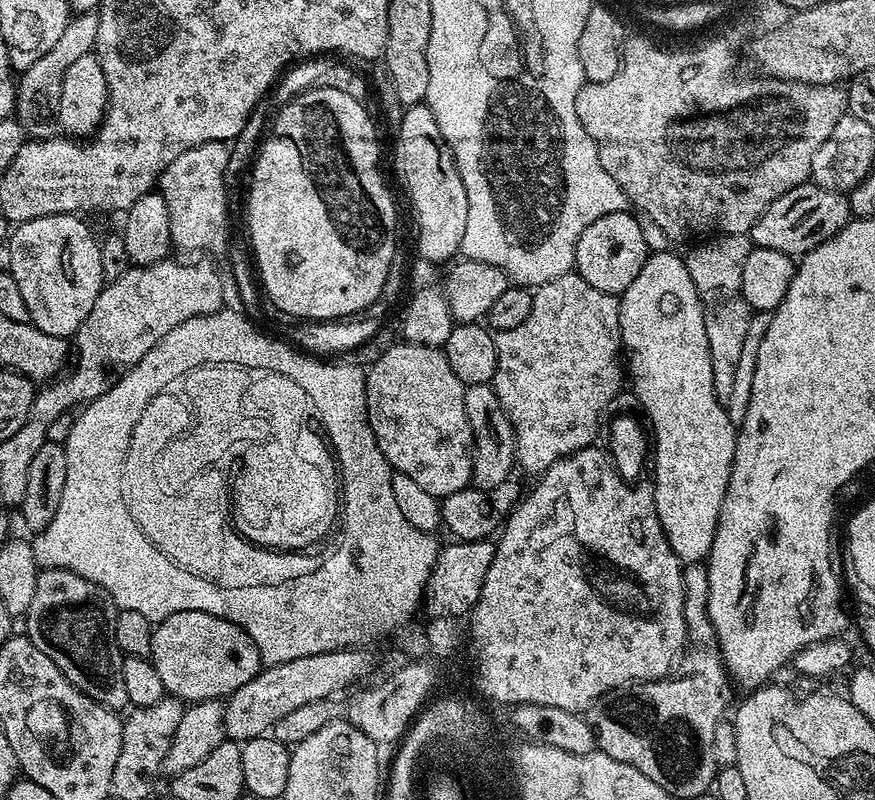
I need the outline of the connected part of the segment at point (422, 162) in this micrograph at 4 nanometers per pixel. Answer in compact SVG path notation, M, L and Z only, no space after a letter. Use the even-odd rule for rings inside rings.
M409 104L398 117L400 125L396 128L396 172L408 191L408 200L412 203L412 212L416 215L416 248L424 260L432 264L440 264L443 260L451 261L462 246L462 234L466 234L466 186L462 186L462 178L456 169L452 152L442 138L442 130L438 130L438 122L434 122L434 114L423 104Z

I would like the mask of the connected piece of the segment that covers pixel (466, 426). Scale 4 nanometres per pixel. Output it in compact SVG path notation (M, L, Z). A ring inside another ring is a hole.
M399 343L390 345L372 365L367 365L364 381L368 425L393 471L413 478L428 494L443 498L472 484L474 445L470 418L466 418L466 385L450 370L443 348Z

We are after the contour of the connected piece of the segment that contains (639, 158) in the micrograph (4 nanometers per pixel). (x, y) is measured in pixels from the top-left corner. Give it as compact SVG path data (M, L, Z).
M632 34L624 41L624 57L618 66L618 74L614 74L614 78L609 78L607 82L586 82L576 95L574 110L578 114L578 122L582 122L586 134L590 134L594 146L598 146L598 158L602 166L606 166L606 174L610 174L610 178L622 186L629 205L633 209L641 208L641 213L653 219L668 235L669 241L688 240L691 236L704 238L709 234L743 236L751 233L754 222L758 222L770 202L782 198L782 194L786 194L786 190L794 190L794 186L809 183L818 146L830 138L838 118L848 112L848 93L840 84L814 85L804 92L799 85L779 84L776 81L736 81L730 75L732 59L736 55L737 49L731 48L724 40L707 41L700 52L664 55L649 47L637 34Z

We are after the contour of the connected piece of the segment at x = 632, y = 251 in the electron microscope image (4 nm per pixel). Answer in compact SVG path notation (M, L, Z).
M631 211L615 212L598 218L598 222L590 222L586 230L578 238L576 247L575 273L594 290L609 292L611 296L619 297L621 292L638 278L638 270L648 261L650 251L643 238L643 226L639 219L631 216Z

